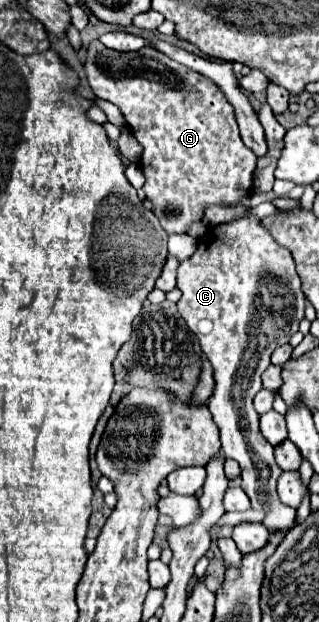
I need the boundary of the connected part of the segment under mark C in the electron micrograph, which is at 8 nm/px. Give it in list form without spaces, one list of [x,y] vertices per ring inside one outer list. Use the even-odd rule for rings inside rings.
[[[243,217],[207,229],[195,255],[179,265],[177,287],[183,293],[177,303],[179,315],[197,335],[213,365],[215,389],[207,407],[219,427],[221,451],[239,463],[241,489],[249,495],[251,507],[265,513],[261,523],[269,531],[289,531],[295,525],[295,509],[281,503],[277,495],[277,479],[283,471],[273,459],[273,447],[259,431],[253,397],[263,387],[261,375],[271,363],[271,353],[289,343],[303,317],[303,291],[291,253],[259,225],[257,217]],[[267,275],[275,277],[279,285],[259,289]]]

